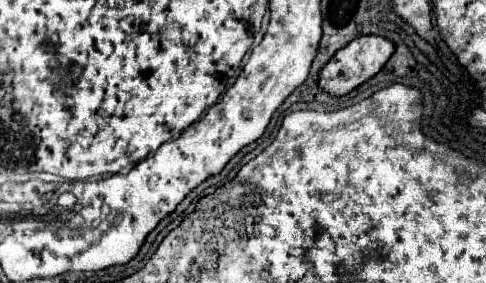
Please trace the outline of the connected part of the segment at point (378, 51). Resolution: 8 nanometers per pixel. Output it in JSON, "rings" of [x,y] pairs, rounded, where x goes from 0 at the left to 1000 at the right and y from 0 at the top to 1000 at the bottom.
{"rings":[[[745,124],[745,131],[733,131],[712,166],[704,166],[675,216],[675,230],[658,251],[658,307],[667,322],[683,329],[683,336],[712,336],[728,307],[737,307],[749,286],[757,286],[761,272],[770,272],[794,230],[794,216],[807,201],[807,187],[811,187],[811,152],[802,138],[794,138],[794,131],[782,131],[782,124]]]}

